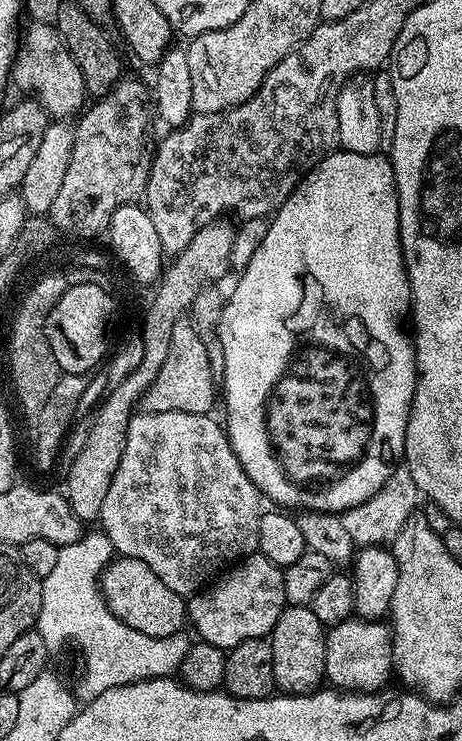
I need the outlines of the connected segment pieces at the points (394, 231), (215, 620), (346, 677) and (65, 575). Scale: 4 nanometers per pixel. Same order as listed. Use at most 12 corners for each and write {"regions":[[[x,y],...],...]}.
{"regions":[[[333,150],[218,329],[261,497],[342,514],[404,455],[391,159]],[[229,571],[187,601],[203,643],[231,650],[271,633],[283,571]],[[349,618],[324,633],[324,674],[345,692],[393,679],[392,629]],[[103,531],[63,545],[34,625],[84,659],[74,692],[171,677],[190,640],[126,626],[100,592]]]}

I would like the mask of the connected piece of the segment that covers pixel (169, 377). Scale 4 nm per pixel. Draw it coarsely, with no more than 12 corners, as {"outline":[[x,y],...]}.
{"outline":[[198,332],[174,336],[142,404],[208,414],[218,380]]}

